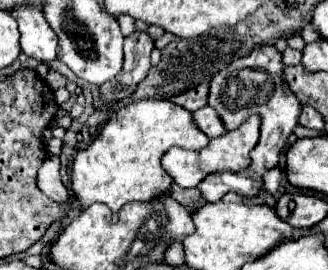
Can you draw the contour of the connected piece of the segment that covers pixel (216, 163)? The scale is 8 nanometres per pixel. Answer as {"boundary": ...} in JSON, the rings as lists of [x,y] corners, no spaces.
{"boundary":[[[251,116],[247,122],[243,122],[237,130],[231,130],[219,138],[213,138],[211,144],[203,150],[185,150],[185,148],[171,148],[165,156],[163,156],[163,168],[171,174],[171,178],[183,186],[183,188],[193,188],[197,186],[205,176],[219,172],[219,170],[233,170],[233,172],[243,172],[249,168],[251,164],[251,156],[249,152],[257,146],[259,142],[259,124],[261,116]]]}

